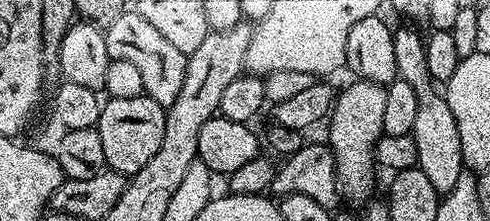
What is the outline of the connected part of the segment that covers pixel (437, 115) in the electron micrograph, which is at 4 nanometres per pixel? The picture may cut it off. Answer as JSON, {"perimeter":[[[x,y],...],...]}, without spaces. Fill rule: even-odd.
{"perimeter":[[[400,28],[394,29],[393,39],[395,40],[395,68],[397,69],[400,81],[411,84],[411,88],[415,88],[415,100],[419,100],[419,108],[415,112],[415,124],[413,125],[413,139],[415,140],[415,148],[417,149],[417,164],[416,169],[423,172],[423,176],[427,176],[427,180],[431,180],[431,184],[435,184],[438,195],[445,195],[451,188],[455,188],[455,180],[459,180],[462,169],[465,166],[463,160],[463,152],[461,151],[461,145],[459,144],[459,128],[457,127],[457,121],[455,116],[451,116],[451,108],[447,104],[444,93],[439,92],[438,87],[435,85],[433,77],[427,72],[427,48],[425,47],[425,38],[422,35],[417,35],[413,30],[400,30]]]}

